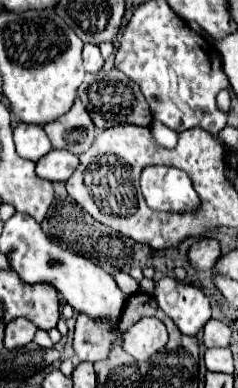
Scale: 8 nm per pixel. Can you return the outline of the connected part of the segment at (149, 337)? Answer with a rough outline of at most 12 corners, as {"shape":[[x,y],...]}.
{"shape":[[140,319],[124,333],[124,349],[150,361],[168,341],[160,319]]}

